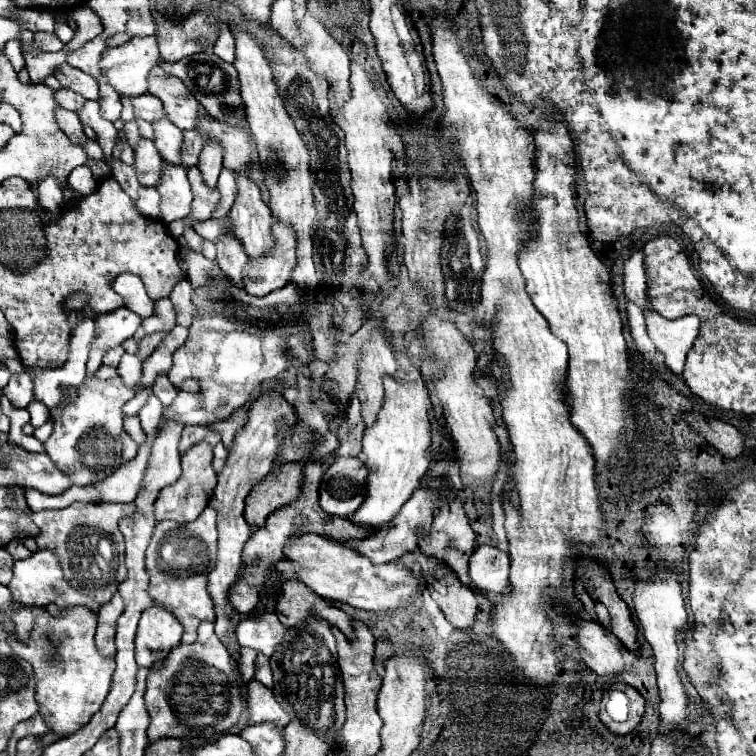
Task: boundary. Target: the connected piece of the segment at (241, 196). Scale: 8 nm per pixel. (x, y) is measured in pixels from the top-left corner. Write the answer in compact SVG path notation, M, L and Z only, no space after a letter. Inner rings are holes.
M236 172L234 176L238 184L238 196L228 212L228 218L234 226L234 234L242 240L248 258L260 258L274 246L270 234L274 220L256 182L248 182L248 178L242 178L242 174Z

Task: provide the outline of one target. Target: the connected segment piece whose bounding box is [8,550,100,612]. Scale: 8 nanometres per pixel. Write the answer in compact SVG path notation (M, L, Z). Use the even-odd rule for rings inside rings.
M40 550L40 552L34 552L26 560L16 560L14 566L12 566L12 570L14 570L14 576L12 576L10 584L8 584L8 590L12 592L12 598L18 600L18 602L22 602L22 604L28 604L28 606L56 604L58 608L86 606L92 612L98 612L100 610L100 606L92 598L86 598L84 594L80 594L76 588L72 588L64 580L62 570L60 570L60 564L58 564L58 558L50 550Z

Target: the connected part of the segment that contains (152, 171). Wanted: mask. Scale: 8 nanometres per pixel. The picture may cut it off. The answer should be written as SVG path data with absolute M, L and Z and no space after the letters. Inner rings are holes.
M140 138L134 146L134 170L142 186L156 186L160 182L160 172L164 158L156 152L154 144L146 138Z

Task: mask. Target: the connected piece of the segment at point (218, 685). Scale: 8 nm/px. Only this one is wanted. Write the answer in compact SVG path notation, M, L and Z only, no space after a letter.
M202 622L198 626L198 640L194 644L174 648L162 664L150 670L144 698L150 714L150 744L164 736L182 738L188 734L200 736L200 732L210 732L210 738L218 738L238 722L244 710L240 676L236 662L216 636L212 622Z

